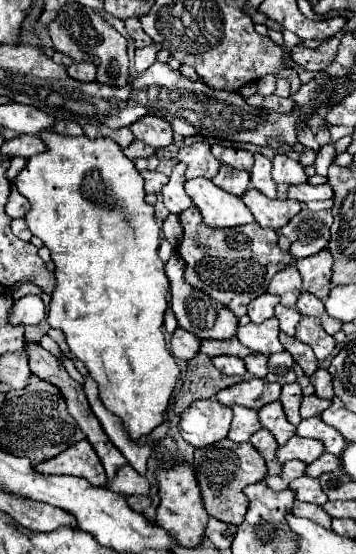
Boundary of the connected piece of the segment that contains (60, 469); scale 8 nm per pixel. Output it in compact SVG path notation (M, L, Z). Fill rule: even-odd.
M84 439L72 445L70 449L62 451L58 457L44 461L42 465L36 465L38 473L42 475L76 475L88 479L94 487L106 487L108 479L104 473L104 467L100 463L100 457L96 455L94 447Z

